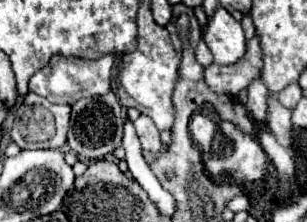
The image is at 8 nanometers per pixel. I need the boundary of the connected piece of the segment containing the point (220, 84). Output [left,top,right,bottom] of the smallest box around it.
[204,37,262,97]

